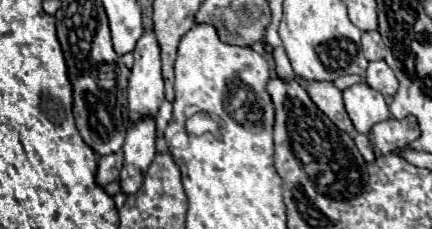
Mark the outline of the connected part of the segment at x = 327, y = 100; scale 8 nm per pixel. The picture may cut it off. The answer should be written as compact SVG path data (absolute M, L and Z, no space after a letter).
M295 77L303 89L307 89L311 101L341 129L347 133L353 133L355 127L351 125L351 119L347 117L347 111L343 107L341 91L331 81L303 81L301 77Z

